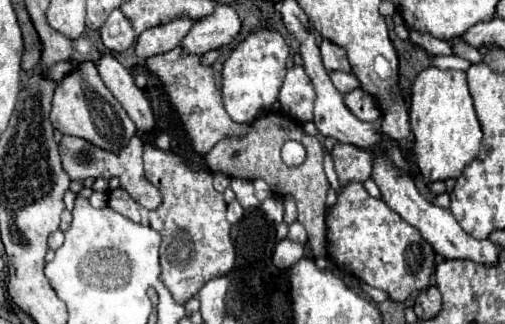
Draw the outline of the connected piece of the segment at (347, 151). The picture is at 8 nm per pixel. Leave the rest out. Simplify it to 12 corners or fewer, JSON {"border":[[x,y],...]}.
{"border":[[337,143],[331,151],[341,185],[365,183],[373,155]]}

